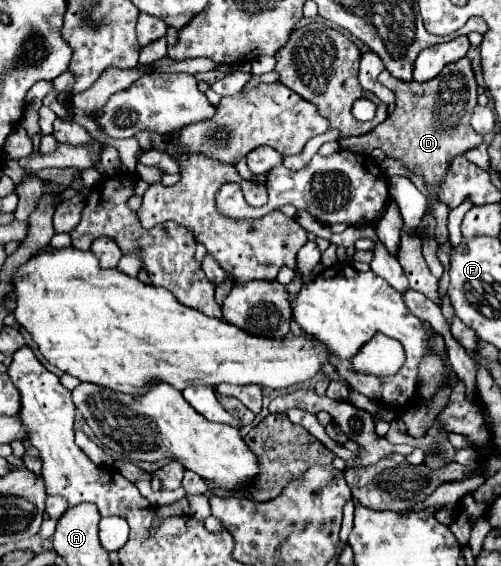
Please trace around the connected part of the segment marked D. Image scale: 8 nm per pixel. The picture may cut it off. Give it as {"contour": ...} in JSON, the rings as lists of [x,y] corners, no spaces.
{"contour":[[[469,58],[457,60],[455,64],[447,64],[435,80],[427,80],[423,84],[411,80],[411,84],[403,80],[395,80],[387,70],[379,74],[379,82],[387,88],[391,88],[397,96],[395,100],[395,112],[387,116],[379,128],[373,128],[371,132],[363,136],[351,136],[351,138],[339,138],[341,150],[351,152],[371,152],[375,148],[381,148],[389,158],[403,162],[403,166],[425,180],[425,186],[431,194],[431,200],[427,204],[425,216],[421,224],[417,226],[417,234],[421,240],[431,240],[435,232],[435,216],[431,214],[431,202],[437,202],[435,192],[439,190],[439,184],[443,182],[443,176],[447,174],[447,168],[451,168],[451,160],[455,156],[463,156],[471,148],[477,148],[483,138],[471,128],[469,120],[473,114],[473,108],[477,106],[477,84],[475,76],[469,64]]]}

